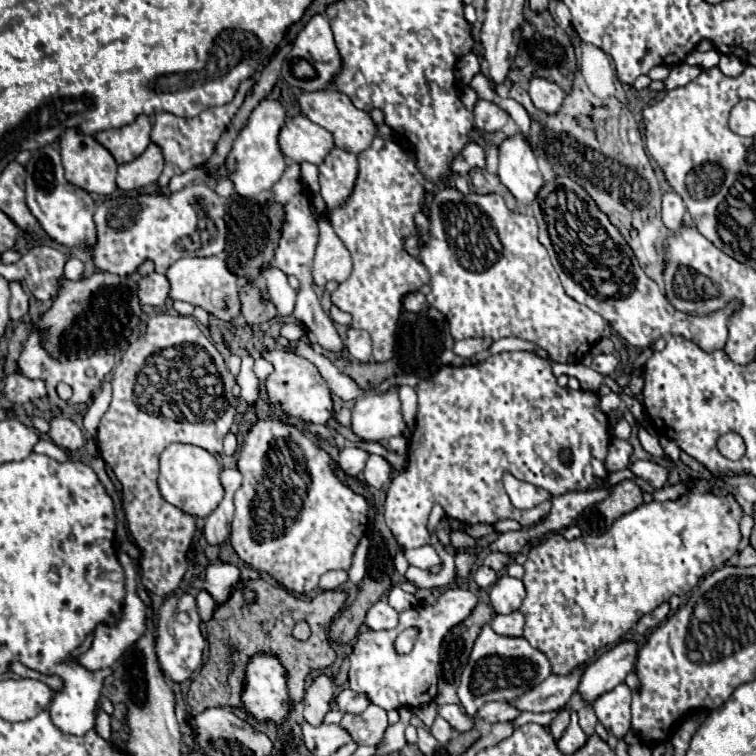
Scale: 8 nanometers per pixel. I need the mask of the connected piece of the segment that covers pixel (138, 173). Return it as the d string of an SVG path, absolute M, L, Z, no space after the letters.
M150 143L150 147L140 157L118 167L116 183L122 191L142 189L142 187L158 181L162 167L164 167L162 153L158 151L158 147L154 147L154 143Z

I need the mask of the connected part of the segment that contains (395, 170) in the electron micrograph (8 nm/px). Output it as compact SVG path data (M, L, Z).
M374 137L372 145L362 153L358 153L358 167L360 173L354 185L354 195L350 195L350 203L346 203L346 207L338 207L338 211L332 211L328 217L336 235L350 251L354 265L352 275L344 283L340 283L340 287L332 293L332 303L354 317L352 327L370 333L374 343L374 359L388 361L394 351L396 321L400 317L402 297L406 293L418 291L422 285L428 283L426 267L422 267L422 263L418 263L412 255L408 255L406 249L402 247L402 239L406 239L406 235L414 233L416 229L414 213L420 211L424 201L424 177L418 171L416 163L406 155L406 151L398 143L386 141L382 137Z

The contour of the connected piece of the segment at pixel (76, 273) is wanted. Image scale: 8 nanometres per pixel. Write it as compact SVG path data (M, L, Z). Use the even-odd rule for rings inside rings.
M70 259L70 261L66 261L66 265L64 265L64 275L66 275L68 279L78 281L78 279L82 279L82 273L84 273L84 265L82 265L82 261L78 261L78 259Z

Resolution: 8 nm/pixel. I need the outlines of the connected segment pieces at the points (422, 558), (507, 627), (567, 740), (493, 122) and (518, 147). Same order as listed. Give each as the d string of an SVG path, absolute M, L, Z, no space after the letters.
M431 545L409 549L405 551L405 557L409 565L422 570L429 570L434 565L441 565L443 562Z
M514 611L510 615L496 615L490 623L490 627L504 637L522 637L522 629L524 629L524 619L520 611Z
M572 713L572 723L570 727L566 729L566 735L562 735L562 739L558 741L558 749L564 753L564 755L572 755L576 753L578 749L582 749L588 741L588 735L580 729L578 725L578 717L576 713Z
M478 101L472 113L474 113L474 129L480 133L494 133L502 129L510 119L506 111L502 111L498 105L490 101Z
M522 133L508 137L500 145L498 155L500 181L516 197L518 205L530 207L532 201L538 197L540 189L544 187L544 177L538 169L536 155L530 151L530 145L522 137Z

